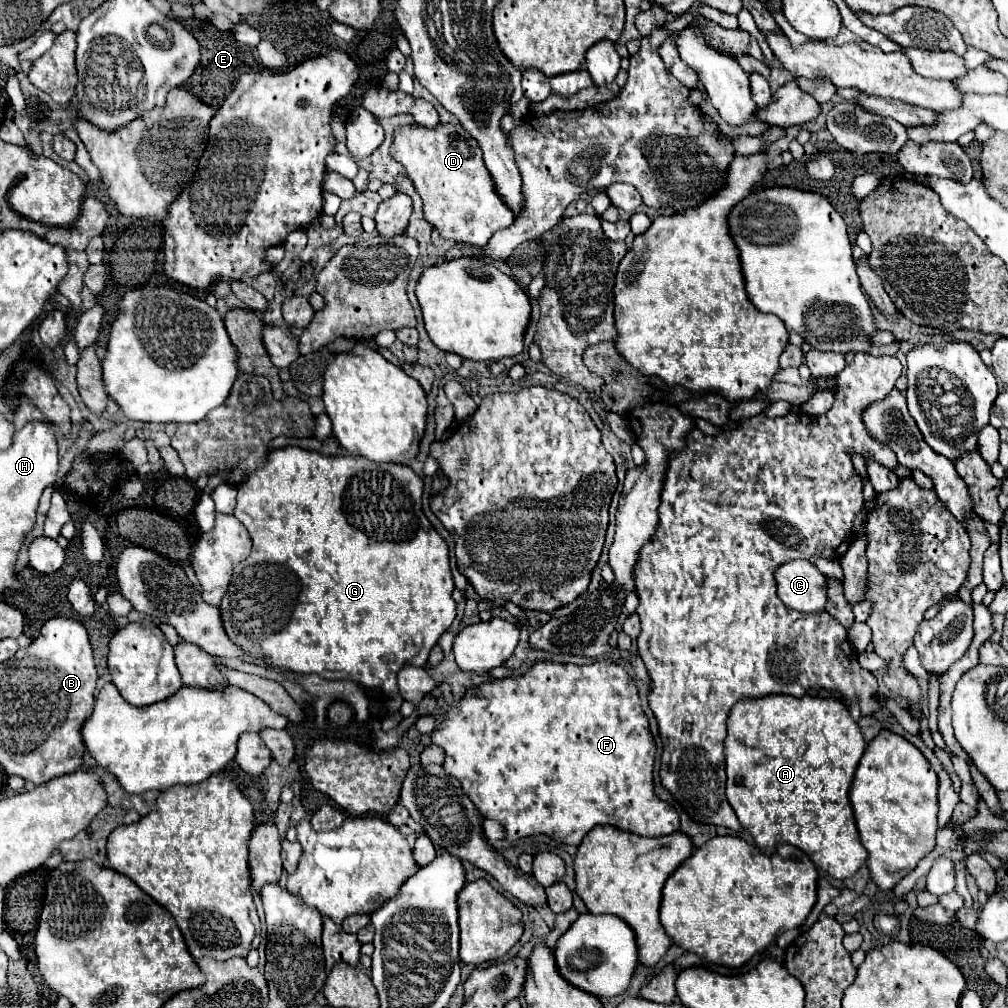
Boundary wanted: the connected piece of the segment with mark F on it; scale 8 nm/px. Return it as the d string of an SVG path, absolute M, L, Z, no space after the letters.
M542 660L536 662L526 674L522 676L510 676L504 680L490 680L480 686L468 688L468 692L452 702L444 714L444 720L436 726L432 732L432 744L440 746L444 750L444 770L446 774L458 778L462 784L462 792L472 800L472 804L478 808L478 812L484 818L492 818L498 824L504 826L506 830L506 840L518 840L522 836L534 836L534 834L546 834L554 838L556 842L564 844L574 844L578 846L582 838L596 826L596 824L610 824L628 832L636 832L640 836L664 836L670 832L676 832L680 828L680 818L678 812L674 810L672 804L660 800L654 790L654 756L656 756L656 744L654 736L650 732L650 722L644 710L640 708L640 694L634 684L634 680L628 678L626 670L614 662L600 660L594 664L586 666L576 666L576 664L560 664L560 662L550 662Z

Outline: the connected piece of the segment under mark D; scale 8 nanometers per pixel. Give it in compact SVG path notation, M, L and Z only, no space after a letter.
M438 124L438 128L398 128L390 152L394 160L404 164L410 180L422 196L424 218L442 238L482 246L482 242L490 240L494 232L512 224L512 210L496 192L478 142L462 126Z

